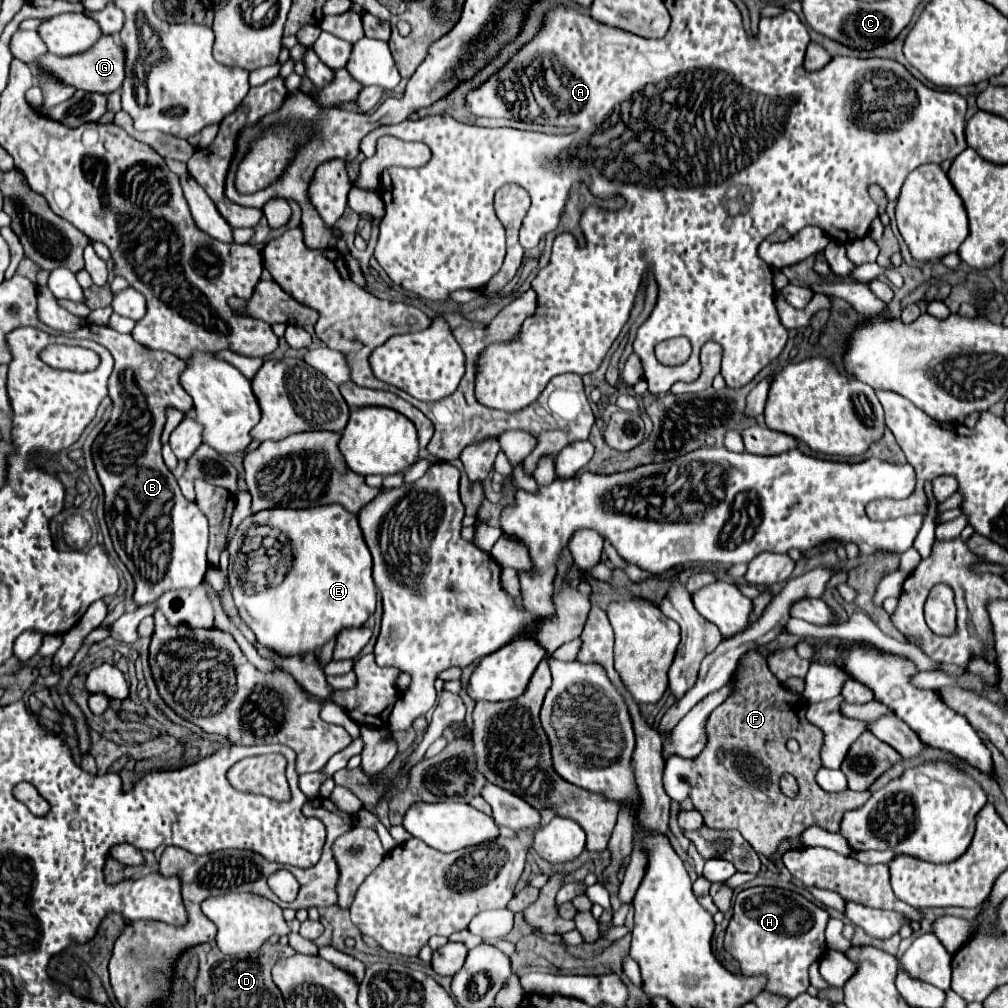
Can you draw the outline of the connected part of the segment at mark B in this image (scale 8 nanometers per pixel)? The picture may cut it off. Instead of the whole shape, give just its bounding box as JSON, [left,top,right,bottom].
[69,323,207,607]

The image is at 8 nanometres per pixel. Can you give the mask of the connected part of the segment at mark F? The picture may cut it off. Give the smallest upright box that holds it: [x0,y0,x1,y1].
[691,651,871,863]

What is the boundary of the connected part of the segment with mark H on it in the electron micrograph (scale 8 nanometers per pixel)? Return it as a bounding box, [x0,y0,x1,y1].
[723,887,829,1001]

